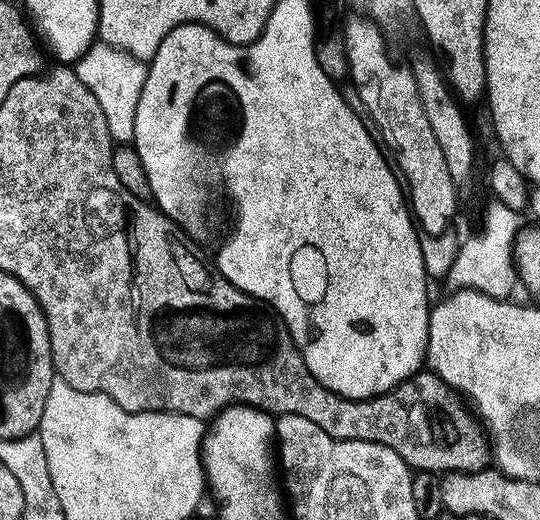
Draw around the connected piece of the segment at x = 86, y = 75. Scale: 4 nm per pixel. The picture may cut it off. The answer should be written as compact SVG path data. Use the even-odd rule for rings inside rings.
M103 42L93 43L80 61L75 65L79 80L98 99L106 118L108 132L117 145L131 145L134 140L134 118L137 114L138 98L145 84L147 65L136 60L129 52L112 48Z

